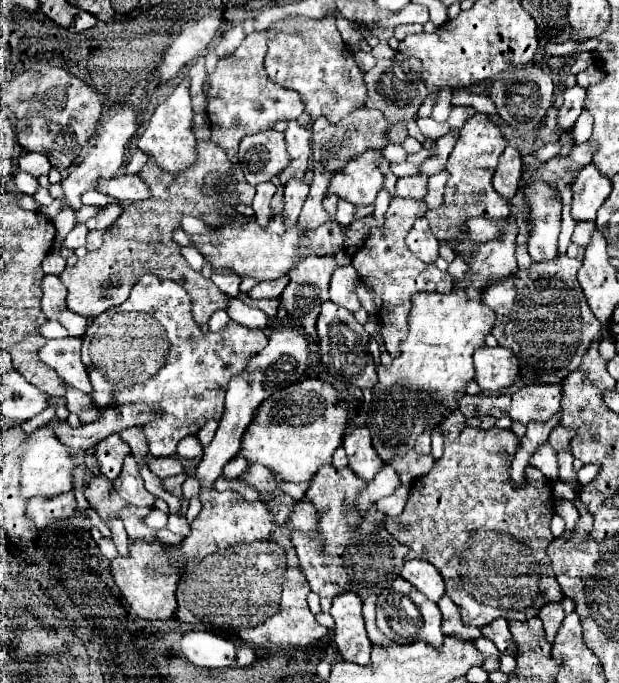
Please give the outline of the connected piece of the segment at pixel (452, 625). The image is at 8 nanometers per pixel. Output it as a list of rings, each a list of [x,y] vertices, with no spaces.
[[[446,595],[438,601],[438,607],[442,611],[442,633],[446,637],[456,637],[460,641],[472,641],[472,639],[476,639],[476,637],[482,635],[478,627],[466,627],[460,621],[458,609],[452,605],[452,601]]]

